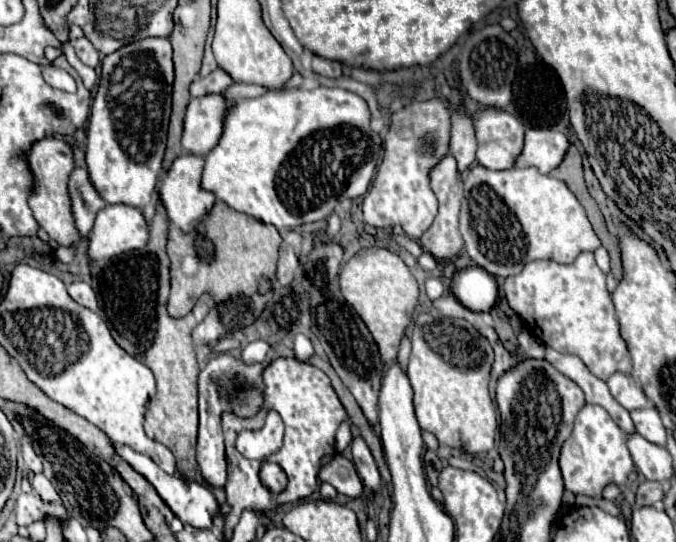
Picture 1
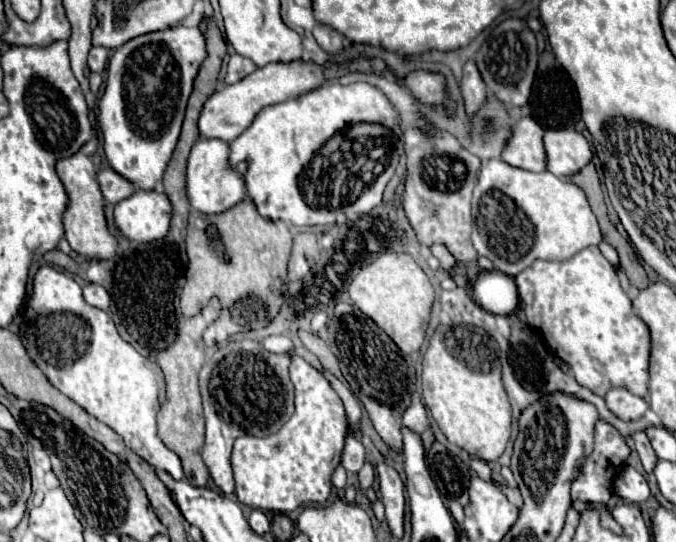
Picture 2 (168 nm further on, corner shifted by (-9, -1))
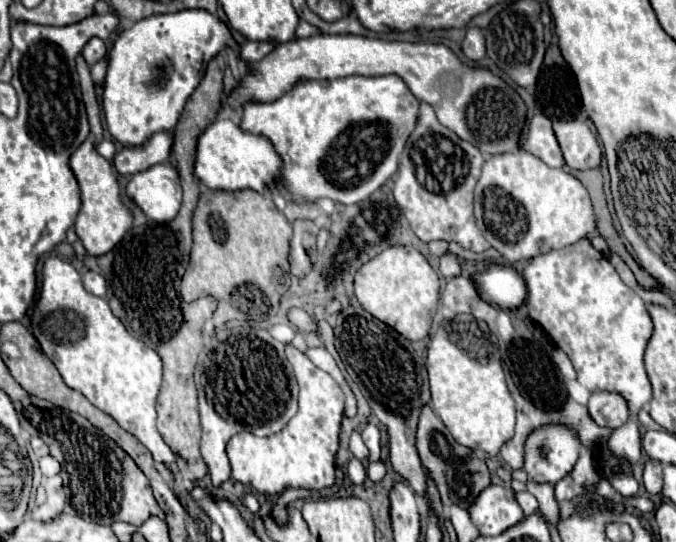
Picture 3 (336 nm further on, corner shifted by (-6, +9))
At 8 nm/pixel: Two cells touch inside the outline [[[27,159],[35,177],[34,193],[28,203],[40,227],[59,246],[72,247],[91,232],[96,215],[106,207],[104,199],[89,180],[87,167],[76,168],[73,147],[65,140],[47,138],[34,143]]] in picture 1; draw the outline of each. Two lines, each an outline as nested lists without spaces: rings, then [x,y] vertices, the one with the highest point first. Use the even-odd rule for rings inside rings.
[[[42,139],[32,145],[27,159],[36,180],[34,193],[28,200],[34,218],[50,236],[49,239],[56,241],[59,246],[72,247],[82,239],[73,219],[72,200],[68,189],[69,177],[75,169],[73,147],[65,140]]]
[[[75,167],[72,170],[68,189],[76,228],[80,232],[81,238],[85,238],[94,226],[98,211],[106,207],[106,203],[93,187],[92,180],[89,180],[87,167]]]

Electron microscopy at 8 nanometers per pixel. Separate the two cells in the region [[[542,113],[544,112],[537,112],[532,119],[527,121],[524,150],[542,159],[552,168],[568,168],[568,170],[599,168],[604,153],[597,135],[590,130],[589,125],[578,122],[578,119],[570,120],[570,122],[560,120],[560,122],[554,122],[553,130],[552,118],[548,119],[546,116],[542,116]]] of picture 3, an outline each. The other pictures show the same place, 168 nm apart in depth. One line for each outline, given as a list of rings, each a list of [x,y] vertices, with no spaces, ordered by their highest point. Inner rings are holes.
[[[542,111],[537,112],[532,119],[527,121],[525,144],[523,149],[542,159],[552,168],[566,168],[560,143],[552,129],[552,118],[542,116]]]
[[[577,120],[554,122],[554,135],[560,143],[568,170],[599,168],[602,160],[602,145],[589,125]]]

